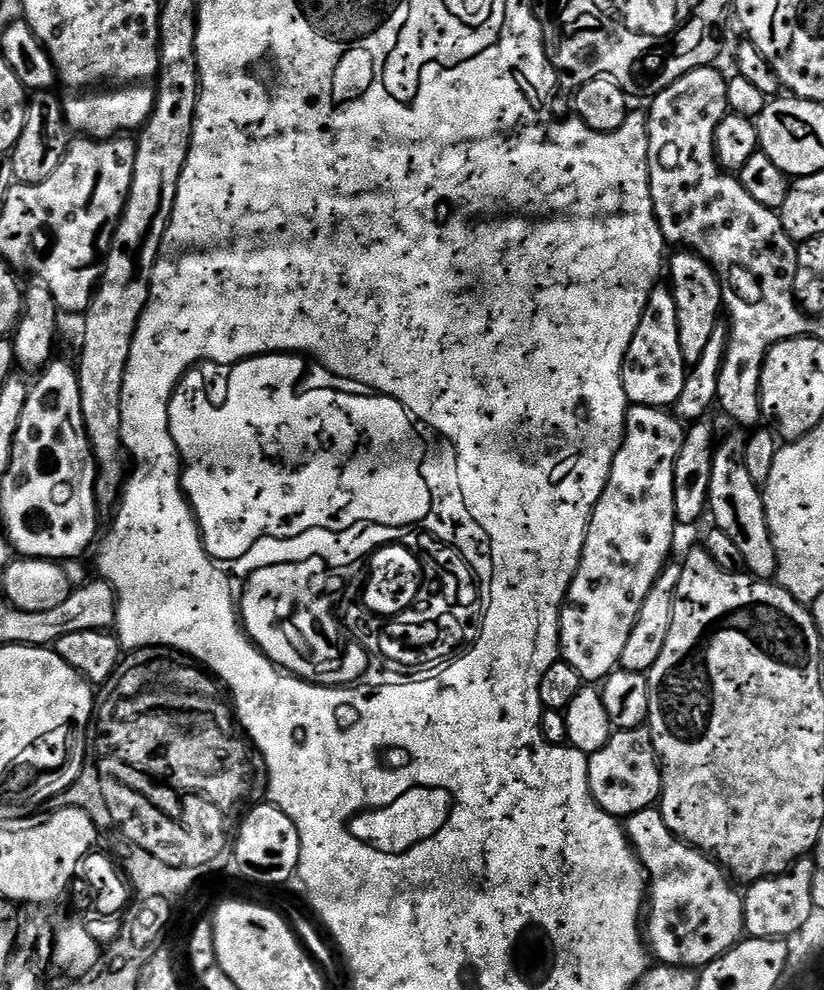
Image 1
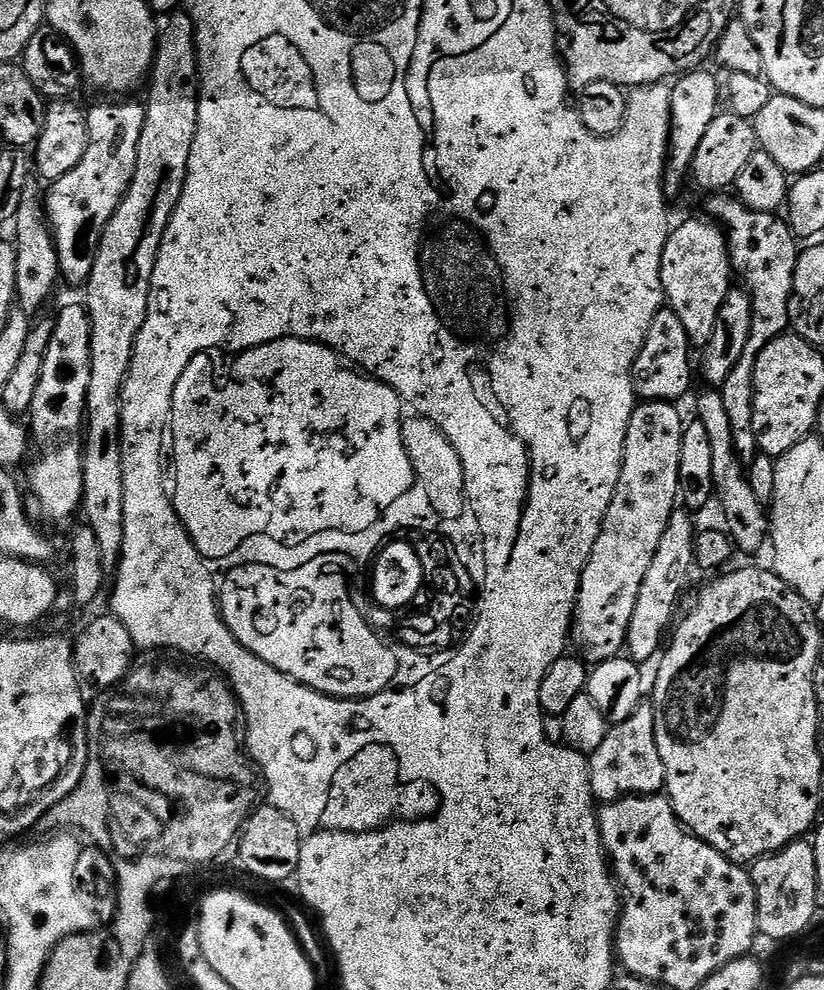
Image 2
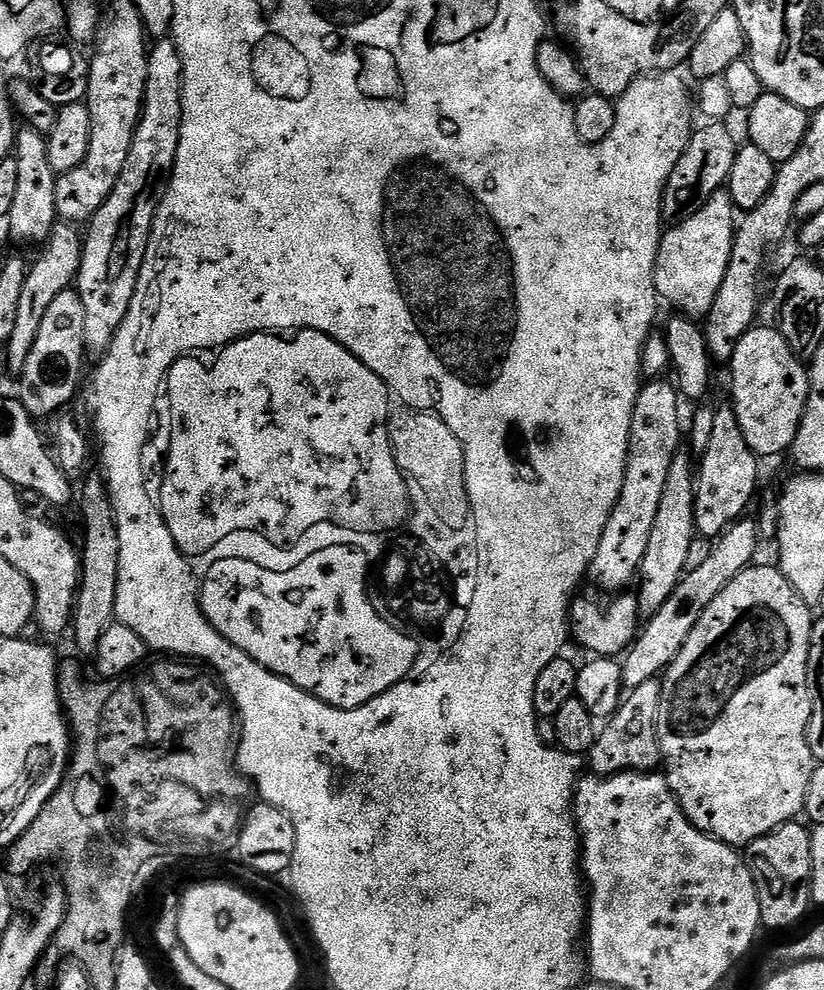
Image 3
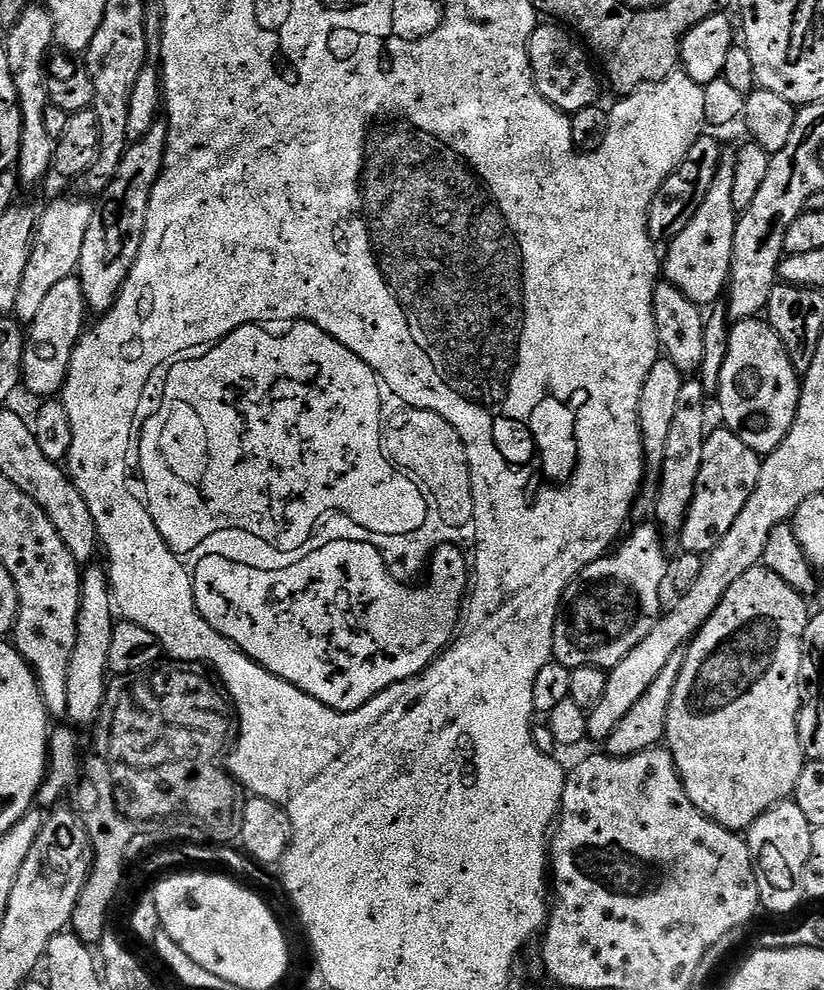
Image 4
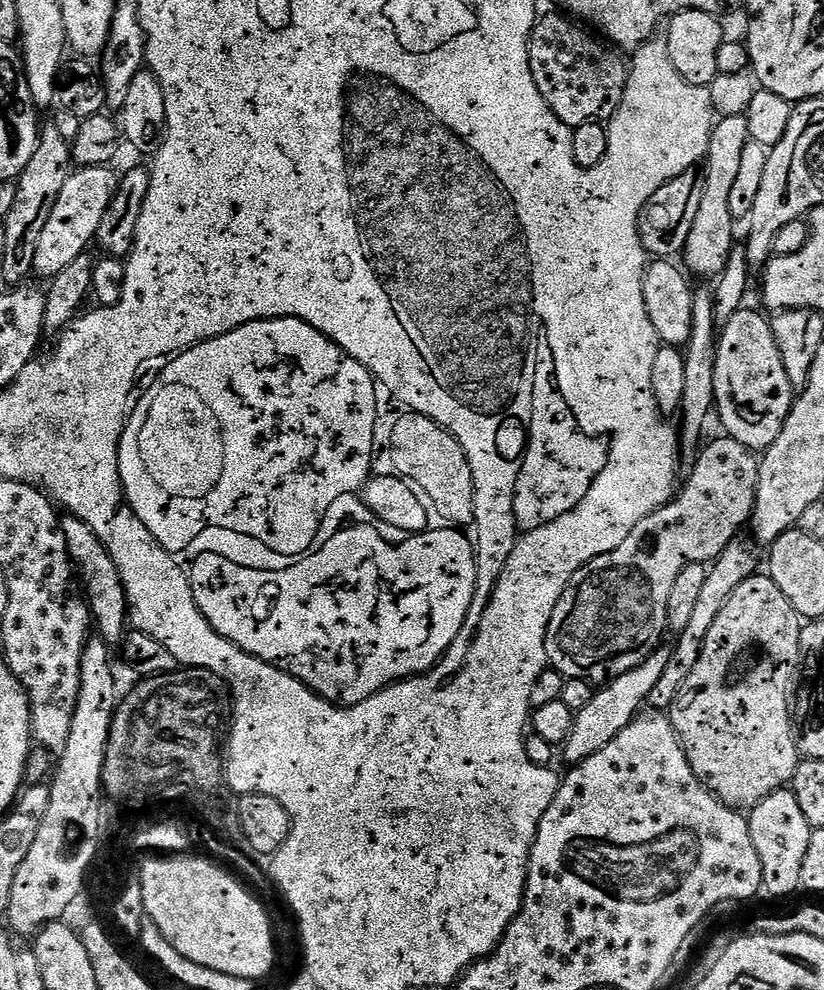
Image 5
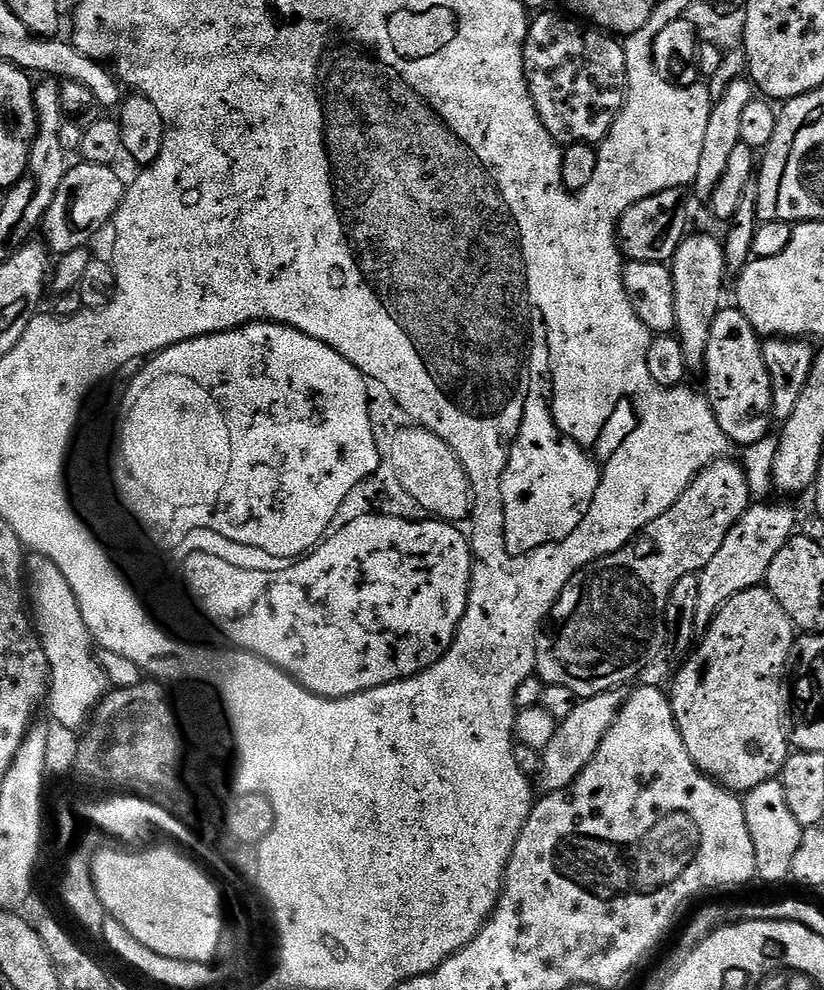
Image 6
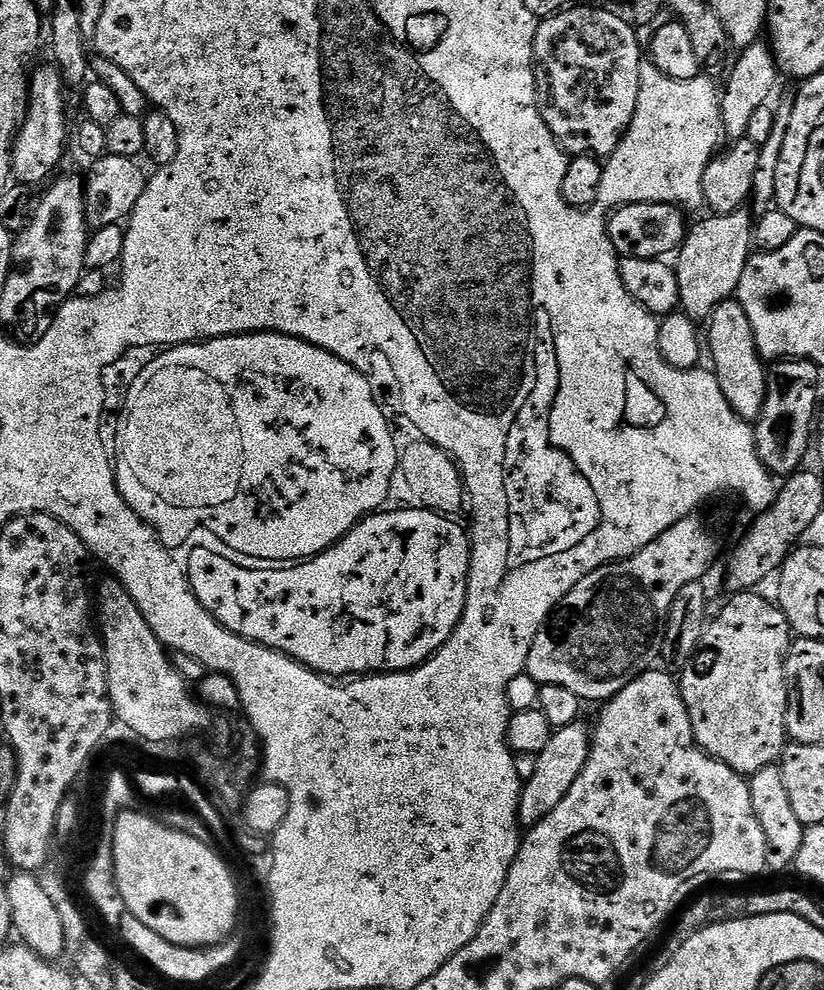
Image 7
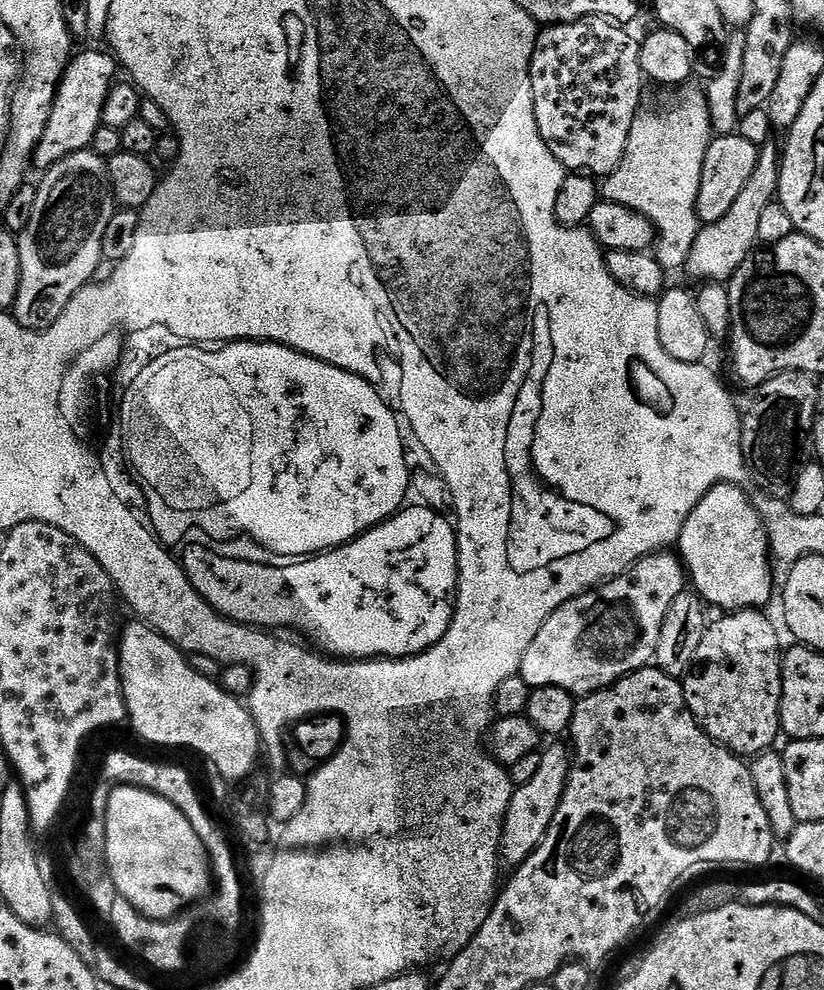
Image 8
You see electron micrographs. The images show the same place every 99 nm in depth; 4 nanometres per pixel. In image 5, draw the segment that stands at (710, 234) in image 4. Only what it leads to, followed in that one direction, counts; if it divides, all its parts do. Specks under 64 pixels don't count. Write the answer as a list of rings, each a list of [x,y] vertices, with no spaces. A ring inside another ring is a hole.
[[[747,115],[726,117],[712,129],[708,152],[702,164],[704,174],[702,202],[698,206],[698,215],[694,217],[694,226],[690,226],[690,238],[686,238],[686,246],[682,253],[682,261],[684,260],[685,264],[683,267],[693,277],[696,275],[719,278],[730,258],[734,247],[732,239],[736,236],[737,228],[730,214],[730,189],[738,179],[742,150],[746,150],[749,139]]]

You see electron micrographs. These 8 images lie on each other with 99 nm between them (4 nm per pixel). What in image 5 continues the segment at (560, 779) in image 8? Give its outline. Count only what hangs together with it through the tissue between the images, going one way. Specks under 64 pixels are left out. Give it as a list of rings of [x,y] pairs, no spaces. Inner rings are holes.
[[[661,646],[642,666],[627,671],[626,674],[609,681],[607,686],[601,687],[593,693],[590,702],[580,712],[575,713],[570,738],[566,738],[566,742],[562,746],[562,752],[569,760],[569,765],[578,765],[586,758],[598,754],[598,750],[610,746],[610,742],[614,742],[614,738],[618,738],[618,734],[622,734],[622,730],[626,730],[626,726],[639,715],[640,706],[643,703],[646,704],[651,697],[654,686],[658,684],[658,680],[665,673],[666,666],[671,660],[671,649]]]

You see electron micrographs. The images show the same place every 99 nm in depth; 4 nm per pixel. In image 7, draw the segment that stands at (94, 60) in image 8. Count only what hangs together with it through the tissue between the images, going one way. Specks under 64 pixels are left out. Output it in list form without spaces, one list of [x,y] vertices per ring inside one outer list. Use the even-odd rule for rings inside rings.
[[[52,62],[42,64],[30,73],[28,113],[16,136],[12,156],[13,177],[29,186],[51,181],[52,171],[63,162],[68,148],[68,104],[64,101],[66,87],[61,70]]]

